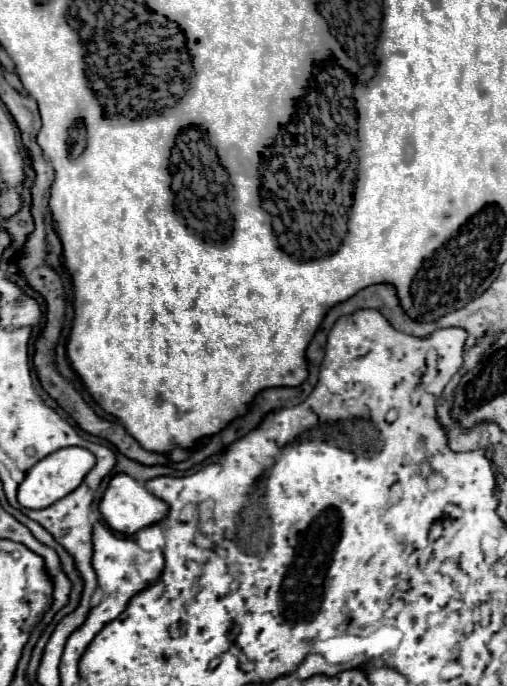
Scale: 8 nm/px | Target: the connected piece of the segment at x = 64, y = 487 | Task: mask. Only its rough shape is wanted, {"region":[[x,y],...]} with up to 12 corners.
{"region":[[87,448],[39,460],[19,486],[23,508],[41,510],[77,490],[97,464]]}

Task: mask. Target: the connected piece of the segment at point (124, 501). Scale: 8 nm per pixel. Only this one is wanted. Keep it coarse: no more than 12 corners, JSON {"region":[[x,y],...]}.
{"region":[[115,474],[101,498],[105,522],[133,536],[161,522],[169,504]]}

